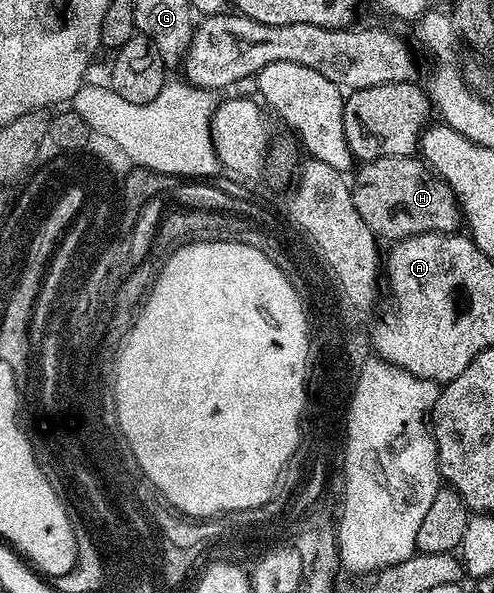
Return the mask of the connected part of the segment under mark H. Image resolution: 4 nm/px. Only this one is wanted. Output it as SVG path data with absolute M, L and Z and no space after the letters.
M419 157L379 158L365 162L359 168L360 171L355 171L356 179L353 177L350 182L352 203L358 216L362 216L372 233L381 239L399 240L419 234L454 234L461 229L462 215L456 202L456 193L438 175L432 173Z

